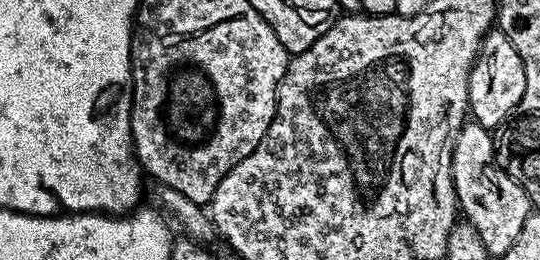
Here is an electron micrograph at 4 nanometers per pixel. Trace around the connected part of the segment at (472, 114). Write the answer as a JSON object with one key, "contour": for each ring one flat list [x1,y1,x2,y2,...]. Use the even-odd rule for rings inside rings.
{"contour":[[494,28,482,41,478,49,478,58,470,70,468,80,468,100,470,101,469,117,478,122,484,129,497,131,512,116,512,112,520,104,524,96,524,60,520,60,520,52,512,48,512,40,504,36,501,30]]}

